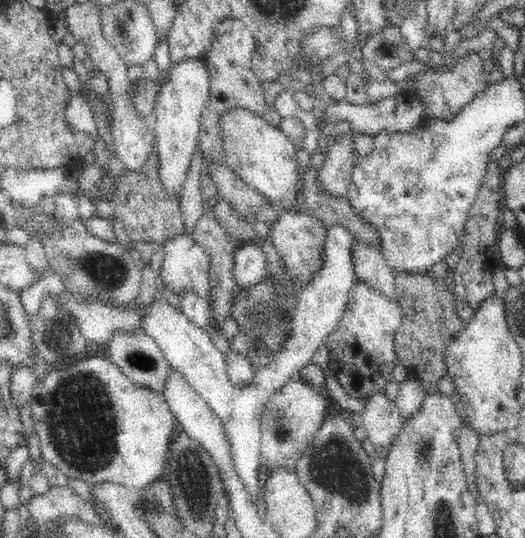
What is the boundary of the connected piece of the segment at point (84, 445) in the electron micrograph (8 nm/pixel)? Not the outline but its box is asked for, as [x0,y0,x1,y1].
[29,351,179,492]

